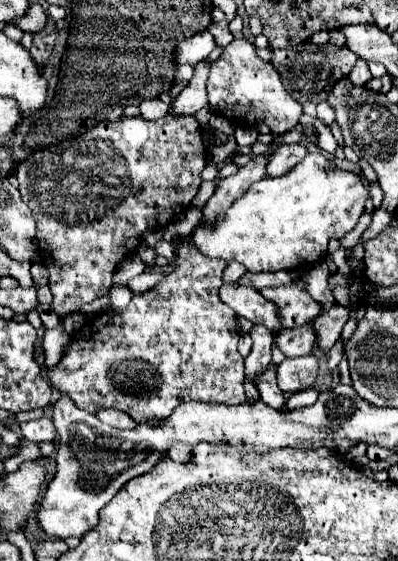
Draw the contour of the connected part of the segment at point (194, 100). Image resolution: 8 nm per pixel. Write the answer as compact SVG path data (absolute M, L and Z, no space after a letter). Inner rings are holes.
M207 58L197 62L197 66L193 66L195 68L193 78L183 88L183 92L175 98L175 102L171 104L173 114L195 114L209 104L207 90L205 90L207 78L209 78L209 66L211 66L211 62Z

